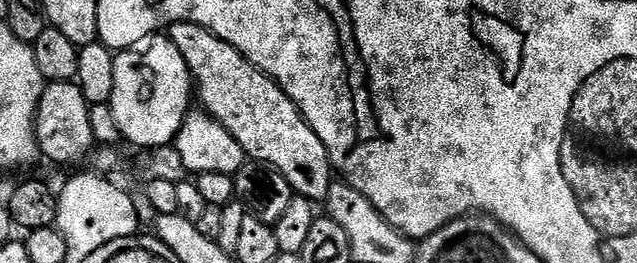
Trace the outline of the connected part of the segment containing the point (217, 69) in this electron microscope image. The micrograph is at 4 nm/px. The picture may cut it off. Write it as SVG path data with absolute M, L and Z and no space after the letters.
M172 24L169 28L169 37L172 43L175 44L177 50L181 52L184 58L187 60L187 68L190 72L190 79L193 81L194 87L199 90L199 100L202 107L205 109L208 116L213 117L217 122L221 122L225 126L225 130L229 130L229 134L233 134L233 138L237 138L237 142L243 148L244 153L252 161L262 162L270 166L270 168L276 168L277 171L282 174L289 182L292 193L301 195L305 199L312 202L323 202L326 201L329 190L333 183L333 169L331 167L331 160L327 156L325 146L321 142L321 138L317 138L315 131L309 127L307 121L304 120L303 116L299 113L299 108L291 99L285 95L279 87L277 87L264 72L257 71L250 62L245 59L240 52L233 50L233 46L229 46L221 38L217 38L212 32L206 32L201 26L196 24Z

